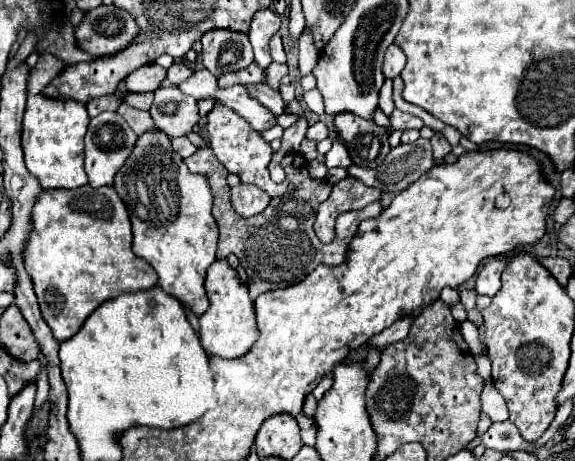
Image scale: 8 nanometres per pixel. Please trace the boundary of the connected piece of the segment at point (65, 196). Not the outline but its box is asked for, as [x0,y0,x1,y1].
[24,185,156,341]

